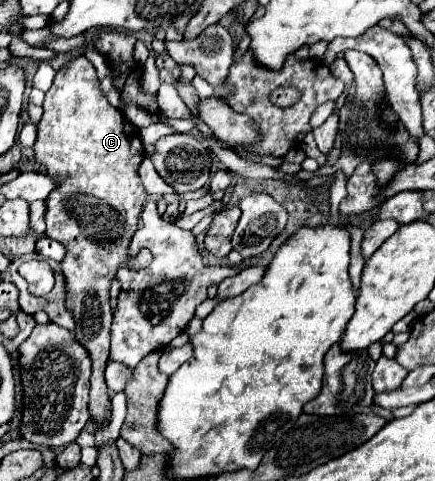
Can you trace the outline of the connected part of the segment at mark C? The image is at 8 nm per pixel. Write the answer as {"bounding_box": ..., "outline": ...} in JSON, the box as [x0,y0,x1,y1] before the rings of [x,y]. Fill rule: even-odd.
{"bounding_box":[33,56,153,430],"outline":[[[81,56],[81,58],[75,58],[73,62],[69,62],[65,68],[61,68],[61,70],[57,72],[55,80],[53,80],[53,86],[49,88],[49,92],[47,92],[47,96],[45,96],[45,102],[43,102],[43,118],[41,118],[41,122],[39,122],[39,138],[37,138],[35,146],[33,146],[33,152],[35,152],[35,162],[37,162],[47,174],[51,174],[51,178],[59,178],[59,186],[57,186],[57,188],[49,194],[49,198],[45,200],[45,204],[47,204],[47,210],[45,210],[47,230],[45,230],[45,234],[51,236],[53,240],[59,240],[59,242],[67,248],[67,254],[65,254],[65,258],[63,258],[63,262],[61,262],[61,270],[63,270],[65,286],[67,286],[67,310],[71,310],[71,312],[73,312],[73,318],[75,318],[75,326],[77,326],[77,328],[75,328],[75,340],[77,340],[81,346],[85,346],[85,350],[89,352],[89,358],[91,358],[91,362],[93,362],[93,366],[91,366],[89,412],[91,412],[91,418],[99,424],[97,430],[103,430],[103,428],[107,428],[107,424],[109,424],[109,420],[111,420],[111,394],[109,394],[109,388],[107,388],[105,378],[103,378],[105,364],[107,364],[107,360],[109,360],[111,320],[113,320],[113,310],[111,310],[111,306],[109,306],[109,288],[111,288],[111,282],[113,282],[115,272],[119,270],[119,266],[129,264],[131,268],[147,268],[147,266],[151,264],[151,258],[153,258],[147,248],[143,248],[137,256],[129,256],[129,254],[127,254],[129,244],[131,244],[131,238],[133,238],[133,234],[135,234],[135,230],[137,230],[139,214],[141,214],[143,204],[145,204],[145,200],[147,200],[147,192],[145,192],[145,188],[143,188],[143,184],[141,184],[141,180],[139,180],[139,174],[137,174],[137,168],[139,168],[139,164],[141,164],[141,160],[143,160],[143,156],[145,156],[145,148],[143,148],[143,142],[141,142],[141,138],[139,138],[139,128],[137,128],[135,124],[131,124],[131,122],[123,116],[123,112],[121,112],[119,108],[113,108],[113,106],[109,104],[107,96],[105,96],[103,90],[101,90],[101,84],[99,84],[99,78],[97,78],[97,70],[93,68],[93,64],[91,64],[87,58]]]}

